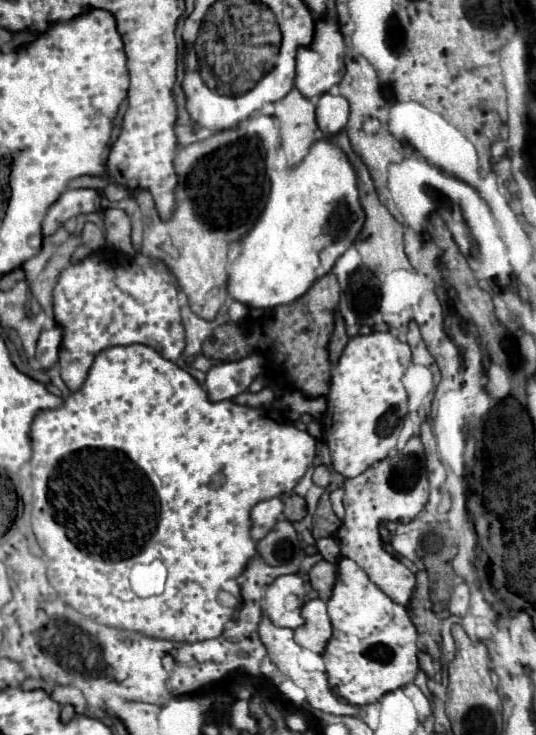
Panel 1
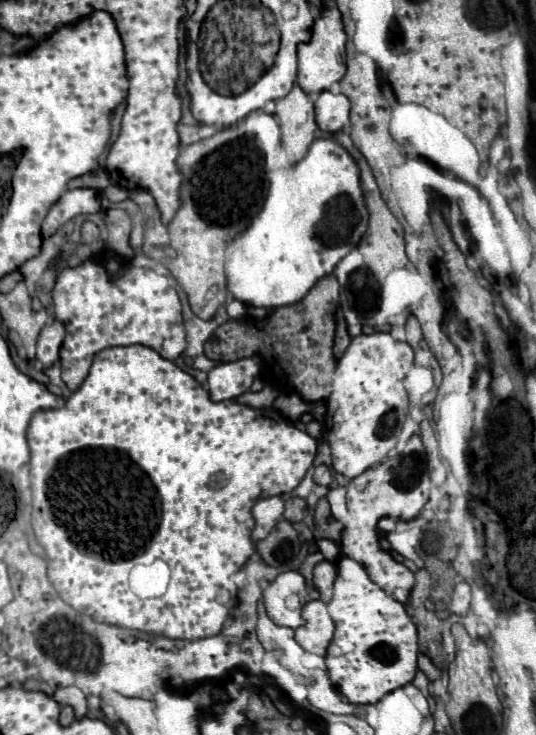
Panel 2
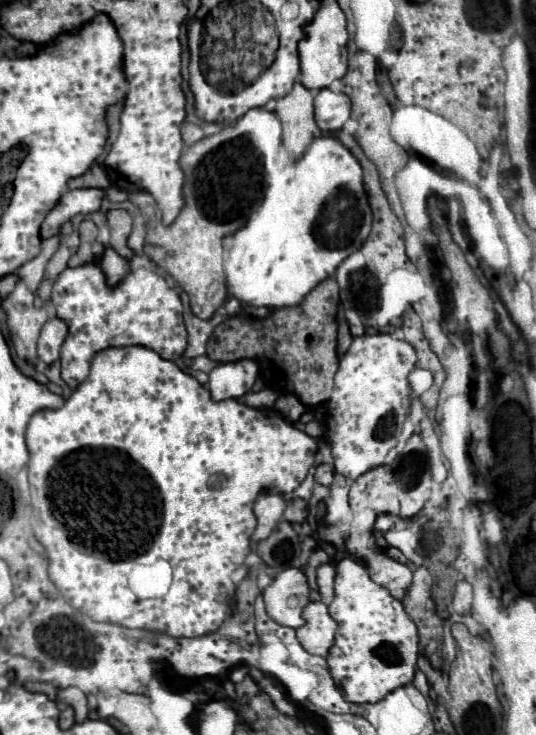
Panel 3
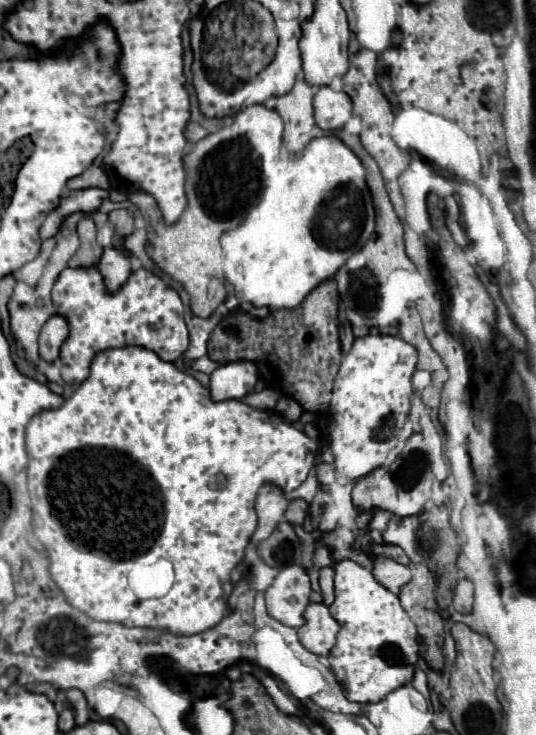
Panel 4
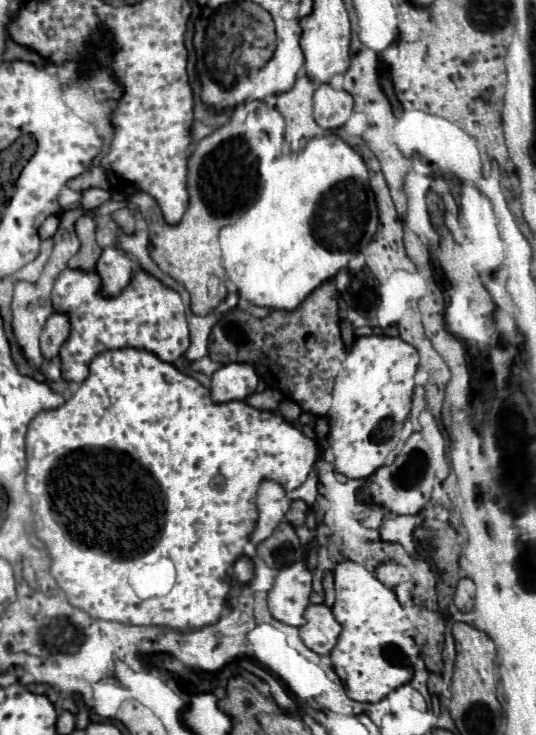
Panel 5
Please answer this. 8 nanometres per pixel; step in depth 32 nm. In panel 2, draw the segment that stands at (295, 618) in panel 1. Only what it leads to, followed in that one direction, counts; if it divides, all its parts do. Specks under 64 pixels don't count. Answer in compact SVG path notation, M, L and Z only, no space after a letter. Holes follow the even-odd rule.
M288 570L276 576L266 588L266 612L280 626L298 628L304 624L300 612L308 602L306 580L298 570Z

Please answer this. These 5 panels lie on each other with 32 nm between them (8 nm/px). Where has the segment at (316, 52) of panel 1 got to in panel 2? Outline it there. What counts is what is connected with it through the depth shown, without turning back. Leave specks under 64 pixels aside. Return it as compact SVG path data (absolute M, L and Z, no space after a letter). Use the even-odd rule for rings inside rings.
M324 4L318 18L310 28L310 40L298 46L298 86L308 94L328 90L330 84L338 82L346 72L346 32L342 14L336 6Z

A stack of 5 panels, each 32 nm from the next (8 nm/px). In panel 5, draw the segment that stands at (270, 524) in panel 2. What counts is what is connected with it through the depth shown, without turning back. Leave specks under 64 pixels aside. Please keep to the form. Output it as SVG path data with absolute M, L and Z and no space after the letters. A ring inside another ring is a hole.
M264 480L256 496L256 506L258 506L258 520L254 532L250 534L252 544L260 544L276 530L276 526L284 520L290 508L290 500L282 484L274 480Z

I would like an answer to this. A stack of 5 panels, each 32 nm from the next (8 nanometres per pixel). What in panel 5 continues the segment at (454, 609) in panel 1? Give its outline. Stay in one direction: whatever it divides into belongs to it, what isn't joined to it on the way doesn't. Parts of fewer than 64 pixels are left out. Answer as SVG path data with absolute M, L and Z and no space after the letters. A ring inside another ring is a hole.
M462 578L458 582L458 588L456 588L454 604L458 606L458 610L468 612L474 606L474 598L476 598L476 586L474 586L474 582L470 578Z

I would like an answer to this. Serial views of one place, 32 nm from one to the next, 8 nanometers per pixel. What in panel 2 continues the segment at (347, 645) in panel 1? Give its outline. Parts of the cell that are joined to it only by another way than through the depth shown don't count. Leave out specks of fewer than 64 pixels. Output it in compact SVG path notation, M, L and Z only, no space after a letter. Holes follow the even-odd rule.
M344 556L336 568L334 596L328 604L328 614L336 624L334 640L326 654L328 674L348 702L374 704L388 692L412 682L418 658L416 626L406 614L404 604L374 584L362 564Z

